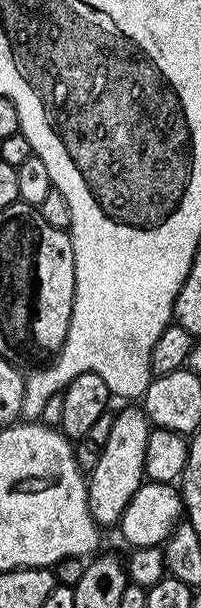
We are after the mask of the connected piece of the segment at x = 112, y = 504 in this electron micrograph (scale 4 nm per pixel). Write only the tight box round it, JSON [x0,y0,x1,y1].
[87,407,153,527]

